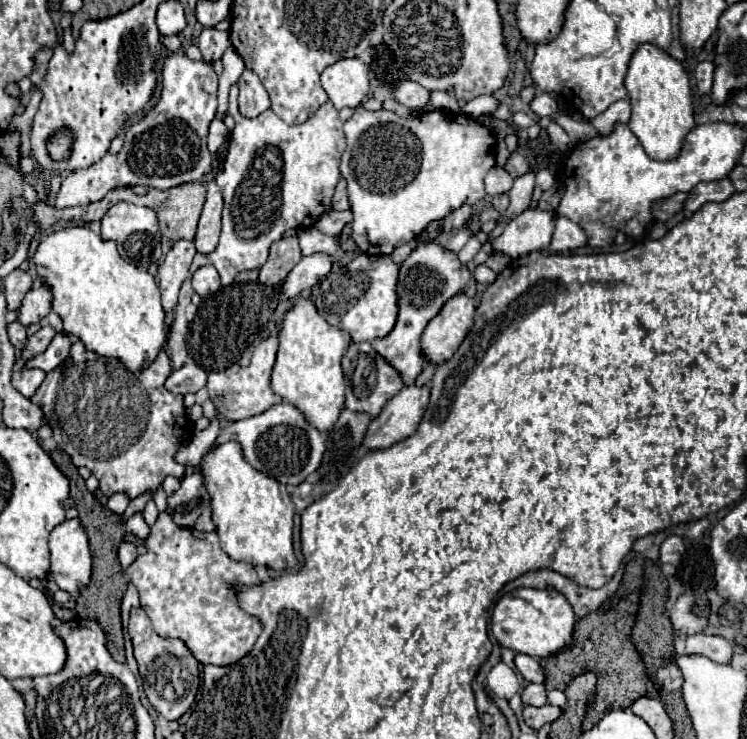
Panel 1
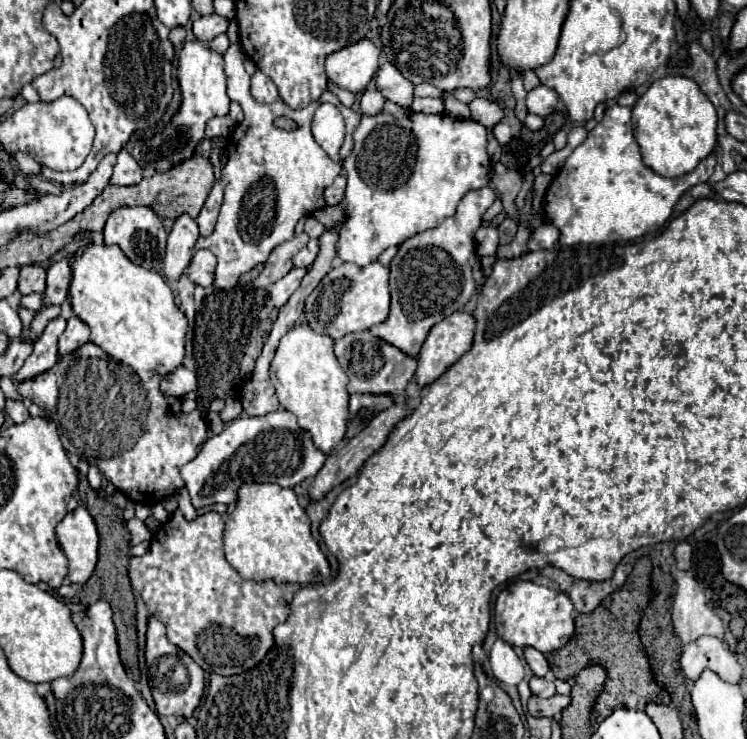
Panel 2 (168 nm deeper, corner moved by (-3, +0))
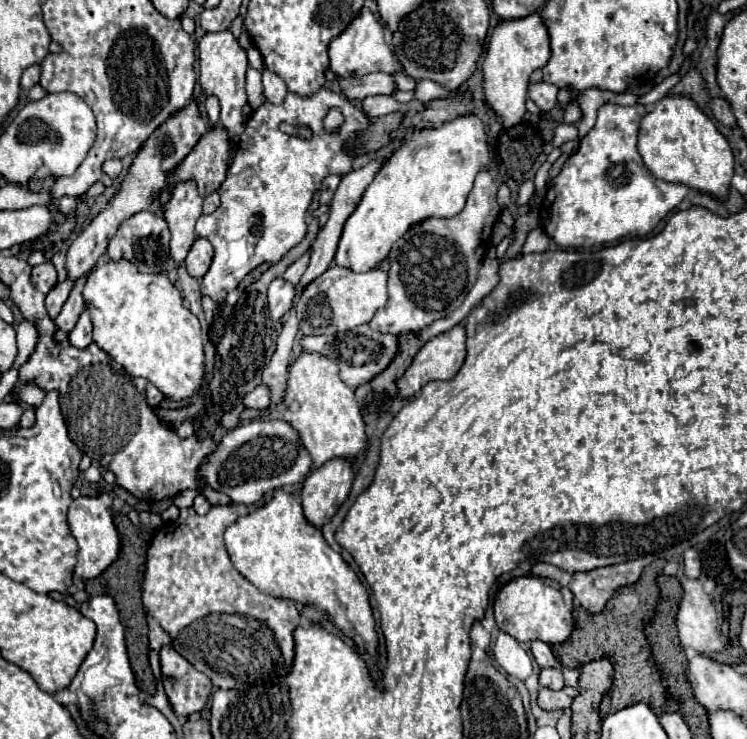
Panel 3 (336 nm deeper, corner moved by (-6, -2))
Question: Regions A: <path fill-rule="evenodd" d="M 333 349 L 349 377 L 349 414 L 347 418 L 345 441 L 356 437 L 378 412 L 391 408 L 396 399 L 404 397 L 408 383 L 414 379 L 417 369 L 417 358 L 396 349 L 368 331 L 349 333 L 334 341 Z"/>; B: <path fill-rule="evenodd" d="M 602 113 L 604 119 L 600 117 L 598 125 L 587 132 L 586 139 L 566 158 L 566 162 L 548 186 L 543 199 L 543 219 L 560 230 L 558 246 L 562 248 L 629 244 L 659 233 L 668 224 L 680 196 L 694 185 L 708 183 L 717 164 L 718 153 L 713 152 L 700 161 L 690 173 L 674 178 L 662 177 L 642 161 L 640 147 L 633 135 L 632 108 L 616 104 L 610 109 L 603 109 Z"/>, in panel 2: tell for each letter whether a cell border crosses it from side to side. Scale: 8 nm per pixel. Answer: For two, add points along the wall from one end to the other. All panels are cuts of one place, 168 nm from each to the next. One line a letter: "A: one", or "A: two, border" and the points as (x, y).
A: two, border (349, 396), (357, 393), (386, 393), (395, 399)
B: one

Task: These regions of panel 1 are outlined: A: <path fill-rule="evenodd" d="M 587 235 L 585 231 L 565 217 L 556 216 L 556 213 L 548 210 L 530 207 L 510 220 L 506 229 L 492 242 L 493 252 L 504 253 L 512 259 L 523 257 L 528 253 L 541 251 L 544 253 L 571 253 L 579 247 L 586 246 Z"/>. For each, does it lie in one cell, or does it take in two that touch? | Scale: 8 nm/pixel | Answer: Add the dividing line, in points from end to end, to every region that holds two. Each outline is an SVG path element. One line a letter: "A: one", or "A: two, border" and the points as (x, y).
A: two, border (556, 216), (554, 228), (545, 249), (546, 252)

